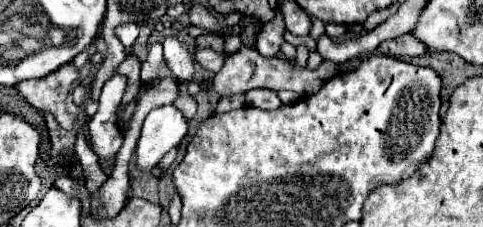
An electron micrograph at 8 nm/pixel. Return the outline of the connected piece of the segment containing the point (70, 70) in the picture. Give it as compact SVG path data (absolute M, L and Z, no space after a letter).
M64 65L58 73L46 77L46 81L24 81L18 85L18 93L36 109L50 111L58 125L66 131L74 129L74 117L66 111L66 97L72 83L78 79L78 69L74 65Z

